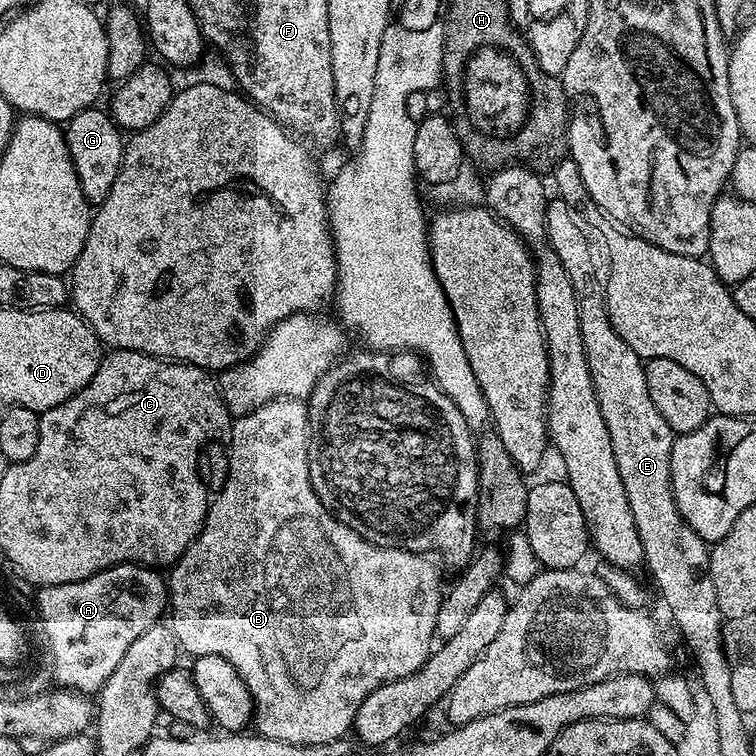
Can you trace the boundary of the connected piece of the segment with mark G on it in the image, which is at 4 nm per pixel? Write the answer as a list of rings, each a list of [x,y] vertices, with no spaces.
[[[93,106],[74,114],[66,122],[63,129],[64,141],[70,150],[70,158],[74,162],[74,170],[78,174],[78,186],[82,186],[82,194],[89,205],[98,206],[106,202],[106,194],[110,194],[110,186],[114,186],[114,178],[118,178],[120,165],[124,162],[125,137],[115,120],[100,106]]]

